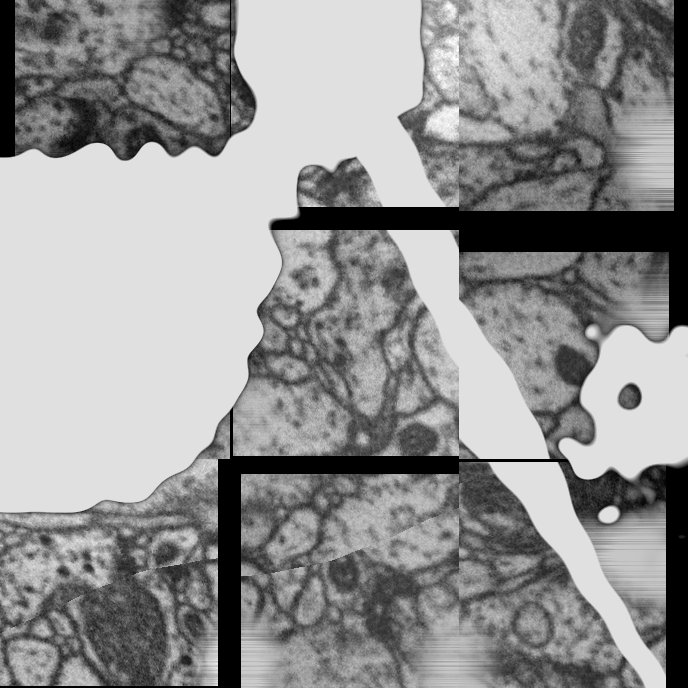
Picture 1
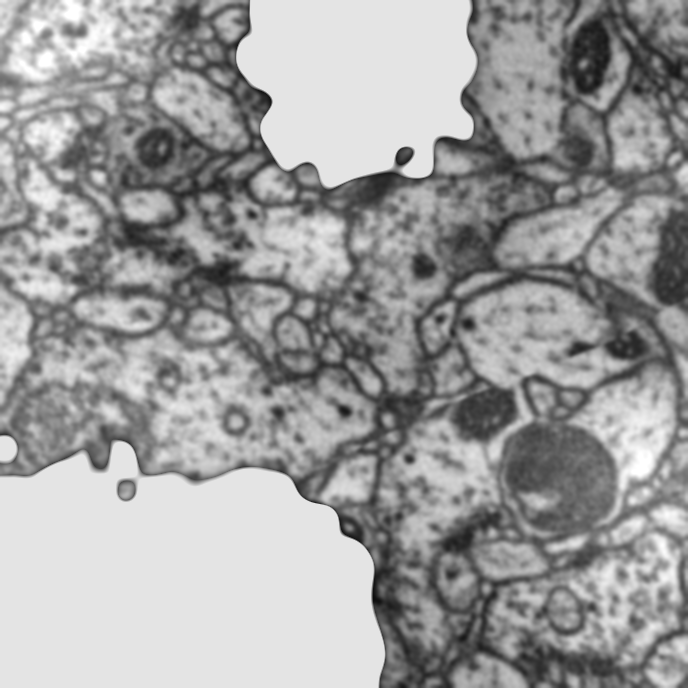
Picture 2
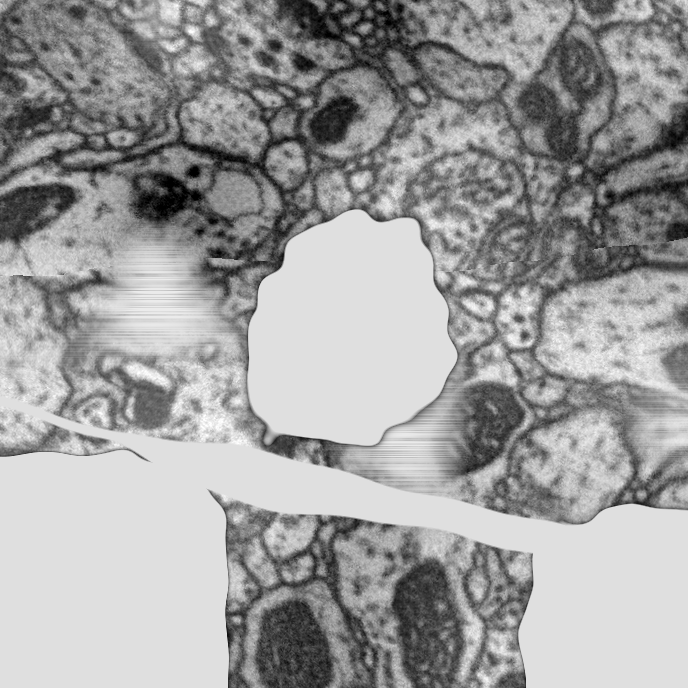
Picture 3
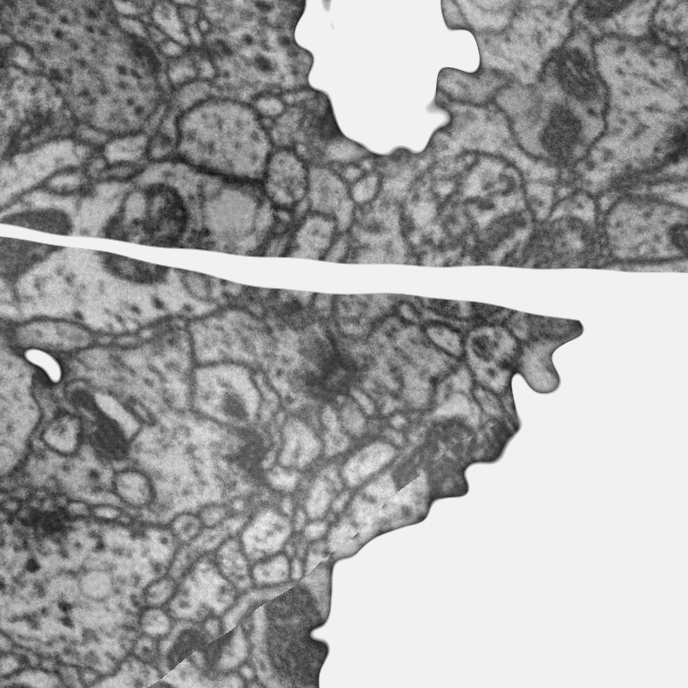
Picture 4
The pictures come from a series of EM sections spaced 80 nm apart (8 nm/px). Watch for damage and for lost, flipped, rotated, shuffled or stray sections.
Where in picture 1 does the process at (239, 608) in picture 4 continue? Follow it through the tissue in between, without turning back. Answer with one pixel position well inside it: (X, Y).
(343, 677)

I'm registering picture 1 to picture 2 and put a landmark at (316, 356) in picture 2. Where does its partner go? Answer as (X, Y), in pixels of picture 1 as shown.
(294, 361)

